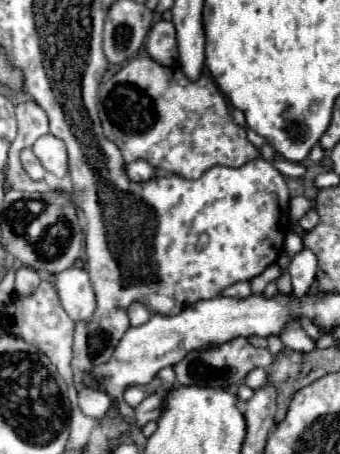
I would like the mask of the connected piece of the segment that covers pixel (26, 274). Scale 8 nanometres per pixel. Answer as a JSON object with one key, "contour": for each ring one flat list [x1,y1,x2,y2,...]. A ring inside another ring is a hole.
{"contour":[[20,267,16,271,16,295,30,295,40,283,40,275,34,269]]}

